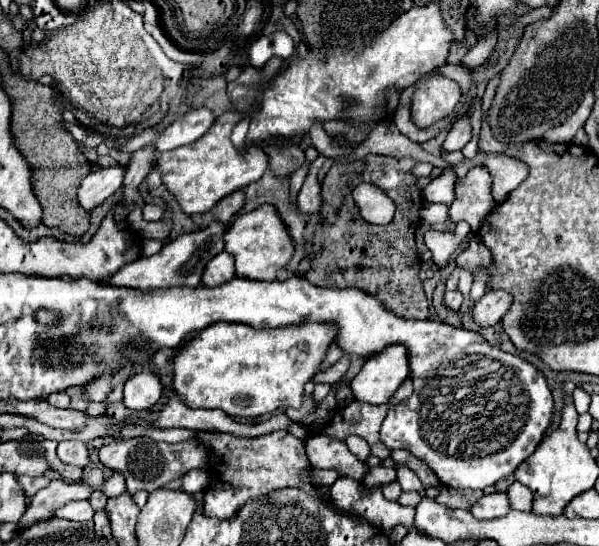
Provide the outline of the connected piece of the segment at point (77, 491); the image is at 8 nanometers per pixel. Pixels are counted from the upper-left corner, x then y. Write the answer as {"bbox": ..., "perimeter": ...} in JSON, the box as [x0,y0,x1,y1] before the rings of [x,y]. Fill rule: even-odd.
{"bbox":[19,480,93,528],"perimeter":[[[53,480],[47,488],[39,490],[33,500],[31,500],[31,506],[27,508],[25,516],[19,520],[19,528],[23,524],[31,526],[35,522],[41,522],[41,520],[47,520],[51,518],[51,514],[63,506],[65,502],[69,502],[71,498],[77,498],[77,500],[89,500],[91,498],[91,492],[93,488],[87,486],[87,484],[65,484],[61,480]]]}

